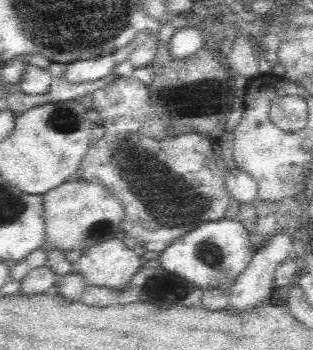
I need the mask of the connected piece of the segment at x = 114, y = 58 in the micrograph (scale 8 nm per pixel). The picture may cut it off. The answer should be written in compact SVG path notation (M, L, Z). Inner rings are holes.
M132 42L126 47L114 50L114 54L100 56L94 60L84 60L84 62L70 62L68 68L64 70L63 78L74 84L80 82L92 82L113 75L114 68L128 59L129 54L134 50L135 44Z

